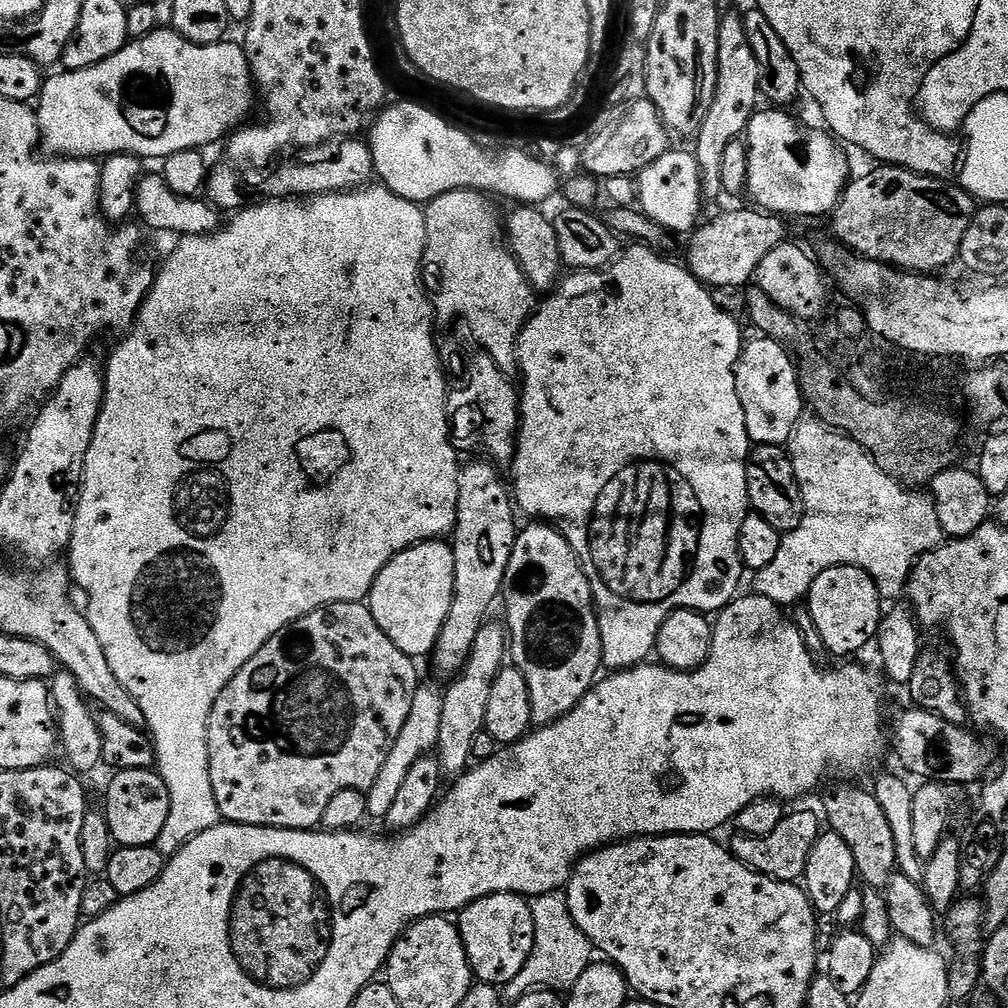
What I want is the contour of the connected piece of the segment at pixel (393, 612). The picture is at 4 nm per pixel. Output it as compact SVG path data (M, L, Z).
M443 539L425 540L422 544L409 546L405 552L390 561L386 567L376 573L374 586L369 590L366 603L374 614L374 622L382 626L386 638L398 646L408 656L413 658L427 657L435 648L442 626L450 614L450 602L454 598L454 554L451 543Z

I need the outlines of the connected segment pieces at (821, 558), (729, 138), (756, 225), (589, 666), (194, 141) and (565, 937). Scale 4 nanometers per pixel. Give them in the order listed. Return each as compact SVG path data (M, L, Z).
M808 414L796 424L794 434L786 445L788 456L794 466L796 481L800 487L800 497L804 503L802 522L793 532L781 535L778 554L774 562L761 572L755 573L755 591L759 595L770 598L770 602L781 606L795 606L805 599L814 586L814 578L822 574L822 570L834 566L854 566L866 570L870 578L878 586L881 597L903 597L908 584L908 575L912 573L912 565L926 553L940 547L945 539L942 526L938 522L938 510L934 506L931 495L920 490L903 488L890 474L886 474L843 432L837 432L828 424L823 424L815 415Z
M724 14L720 17L716 89L710 102L710 110L706 110L706 118L700 131L694 136L694 155L700 167L704 198L708 202L722 196L722 157L726 154L726 146L747 133L750 118L758 110L756 100L761 99L758 58L754 58L754 46L750 46L750 38L746 38L744 17L740 14L732 15L736 14Z
M756 208L730 210L707 223L691 235L686 266L695 278L710 288L742 288L756 274L762 258L770 250L785 243L787 224L781 217Z
M532 522L529 528L521 527L517 531L510 566L506 566L504 575L503 604L504 612L508 615L506 639L510 645L510 660L526 682L532 724L553 724L574 710L577 702L597 683L602 672L602 638L590 582L580 559L559 528L548 522Z
M157 30L144 36L140 40L129 39L118 54L106 58L89 68L74 68L61 71L61 76L49 75L43 86L40 87L38 103L35 105L36 121L40 127L40 143L43 151L57 156L69 158L107 158L131 152L133 156L163 161L165 156L173 156L179 152L194 152L207 149L207 144L216 144L225 139L233 130L241 127L249 119L252 112L252 103L255 105L258 100L258 93L252 78L252 71L248 65L248 59L243 47L239 43L228 44L191 44L189 40L175 30Z
M563 891L537 896L531 901L531 906L534 914L534 950L526 966L522 966L518 978L506 985L507 995L509 992L512 998L519 998L529 990L571 989L572 984L582 978L582 970L586 970L594 960L592 943L574 922Z

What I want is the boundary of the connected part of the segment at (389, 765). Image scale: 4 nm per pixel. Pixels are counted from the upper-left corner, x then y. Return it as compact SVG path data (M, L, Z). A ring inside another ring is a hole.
M421 686L414 694L414 702L410 706L410 718L406 718L402 734L398 734L386 763L382 765L382 770L378 770L378 778L374 778L374 786L366 793L369 817L387 817L390 805L394 803L394 798L398 795L398 789L402 786L410 766L414 766L414 762L418 762L435 749L438 742L438 726L442 726L442 699L434 689Z

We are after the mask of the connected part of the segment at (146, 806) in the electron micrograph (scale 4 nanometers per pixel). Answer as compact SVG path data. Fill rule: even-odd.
M152 768L120 770L113 776L116 777L108 784L108 812L106 811L111 839L121 848L155 845L156 839L162 834L162 826L166 826L166 818L170 818L170 790L166 790L166 782L160 777L159 771Z

